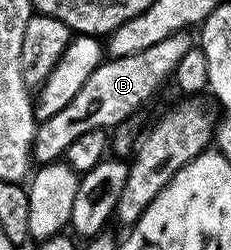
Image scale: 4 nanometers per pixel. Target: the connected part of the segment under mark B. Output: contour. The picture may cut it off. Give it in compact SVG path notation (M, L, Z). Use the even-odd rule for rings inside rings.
M185 30L162 38L162 42L158 42L158 46L150 46L150 50L105 59L90 74L85 85L68 105L49 120L39 121L34 145L35 159L41 165L59 161L70 144L75 139L82 138L82 134L95 128L112 130L118 124L131 121L131 116L163 86L164 79L167 76L169 79L175 73L178 62L182 62L186 55L186 50L193 47L193 33Z

